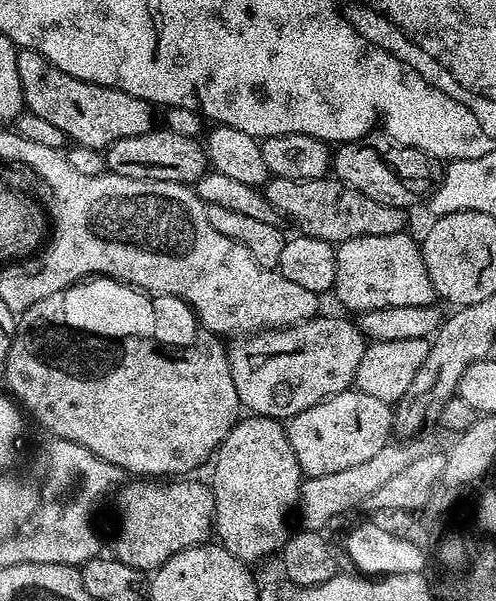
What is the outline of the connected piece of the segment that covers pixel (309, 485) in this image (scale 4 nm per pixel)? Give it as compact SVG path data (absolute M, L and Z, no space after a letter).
M416 437L414 440L403 440L407 442L398 442L392 440L377 452L377 456L372 456L370 460L365 460L362 464L357 464L357 468L344 468L342 472L329 472L329 476L304 477L303 487L299 490L299 505L297 514L303 517L301 523L304 530L326 531L326 526L334 518L339 518L342 514L347 514L350 510L359 510L373 492L378 492L387 481L397 472L409 468L413 460L421 456L432 453L433 446L427 438Z

